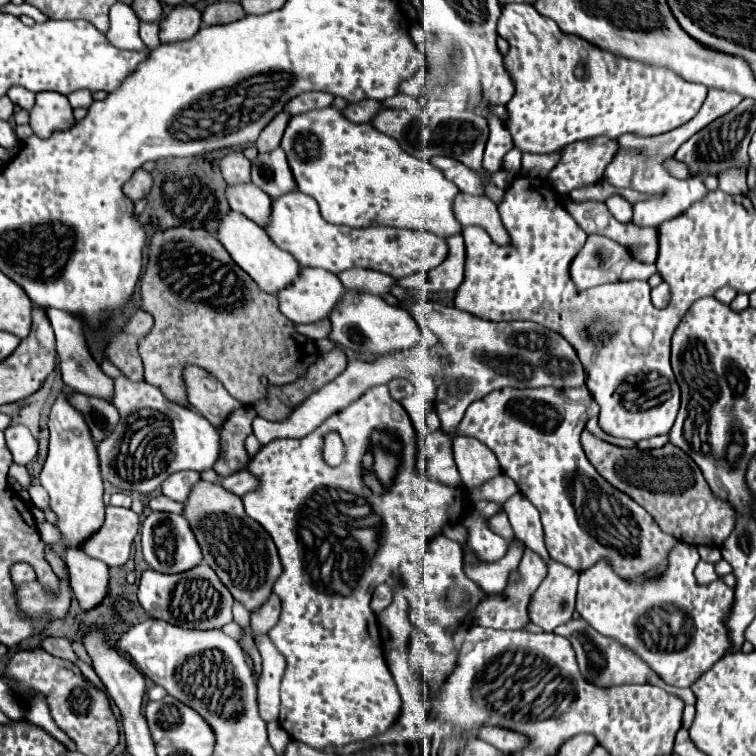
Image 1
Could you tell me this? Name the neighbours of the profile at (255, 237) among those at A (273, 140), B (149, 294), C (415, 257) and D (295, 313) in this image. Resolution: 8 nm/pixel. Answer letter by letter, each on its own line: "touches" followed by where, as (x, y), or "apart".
A: apart
B: touches (242, 268)
C: touches (282, 248)
D: touches (289, 283)

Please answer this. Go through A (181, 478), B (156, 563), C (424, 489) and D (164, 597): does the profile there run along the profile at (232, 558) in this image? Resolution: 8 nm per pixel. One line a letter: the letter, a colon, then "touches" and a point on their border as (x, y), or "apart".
A: touches (190, 490)
B: touches (194, 536)
C: touches (269, 536)
D: touches (219, 579)

